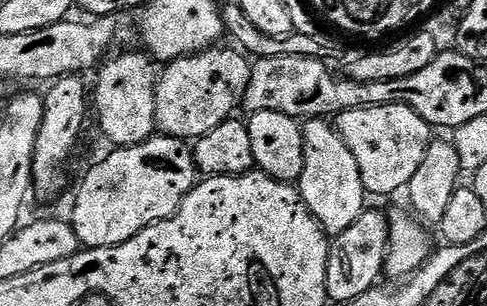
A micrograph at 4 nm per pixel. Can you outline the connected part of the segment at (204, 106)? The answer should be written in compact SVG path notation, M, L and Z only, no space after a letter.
M210 48L187 54L160 71L155 92L155 116L157 130L162 135L196 140L234 117L233 109L245 97L251 62L240 49L221 49Z

